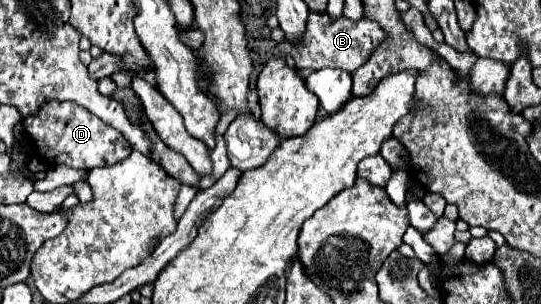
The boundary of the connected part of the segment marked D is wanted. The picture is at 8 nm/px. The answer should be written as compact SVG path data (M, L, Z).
M46 101L38 113L22 119L22 127L34 153L46 163L66 163L74 169L94 169L114 165L132 151L120 131L108 127L88 109L72 101Z

